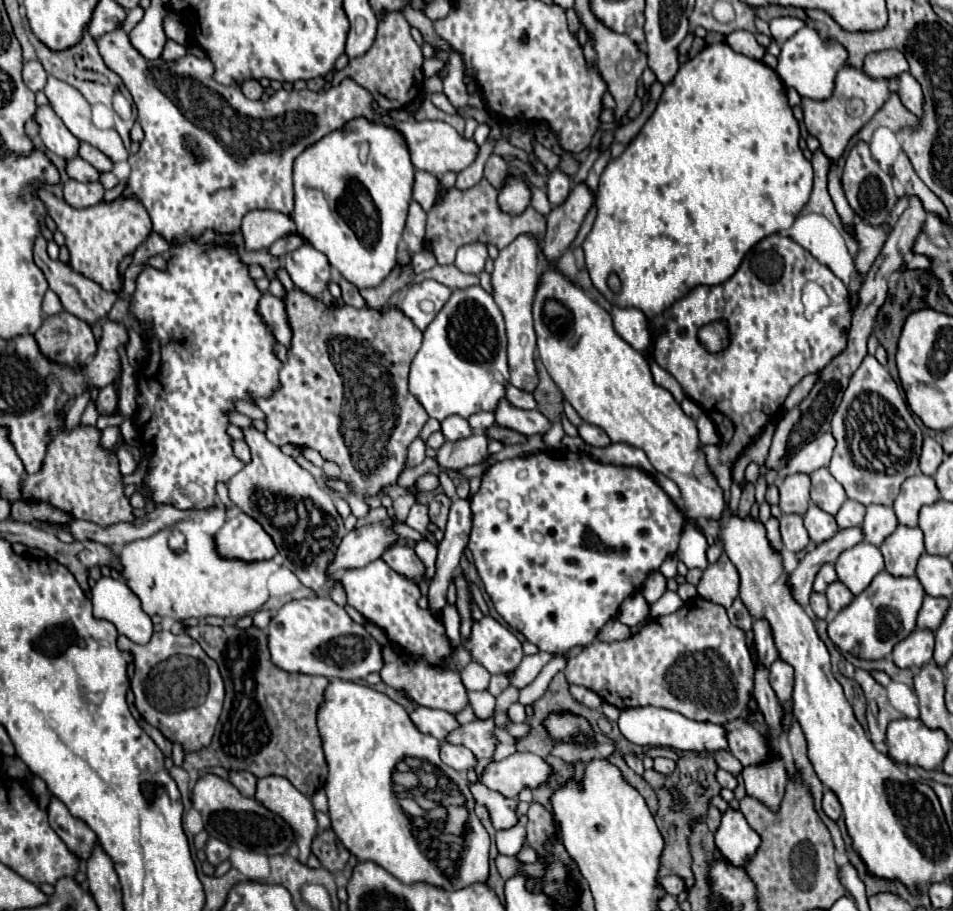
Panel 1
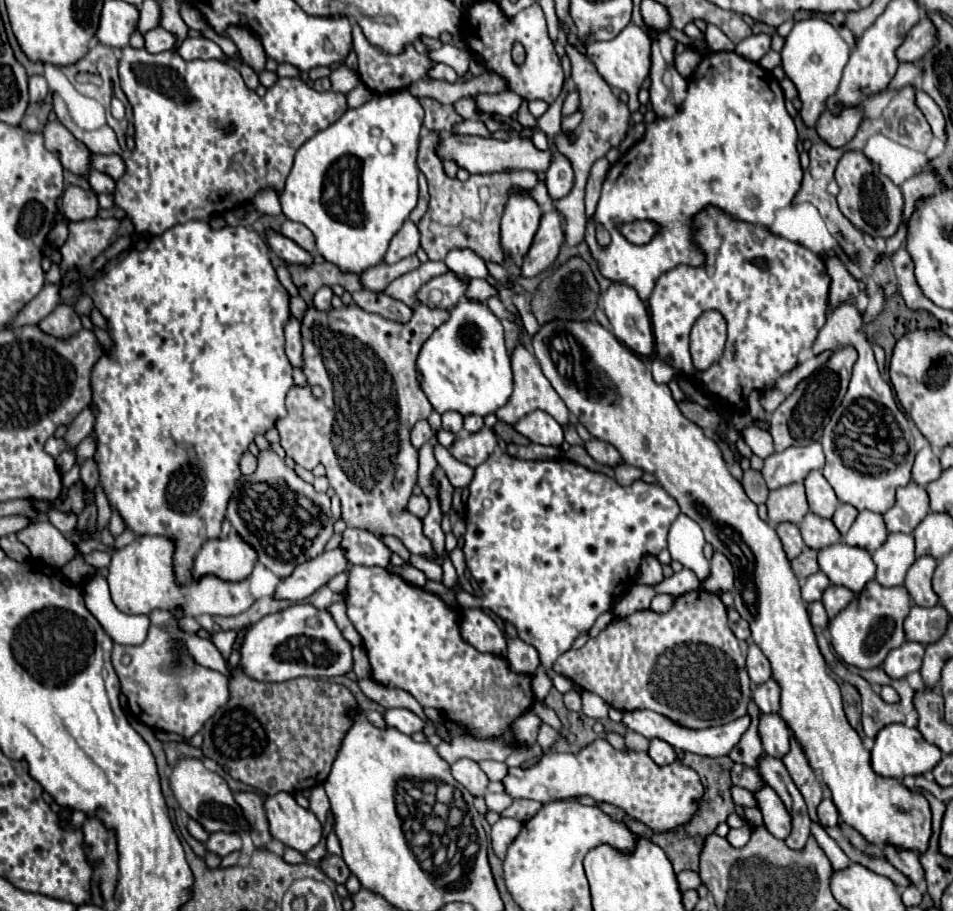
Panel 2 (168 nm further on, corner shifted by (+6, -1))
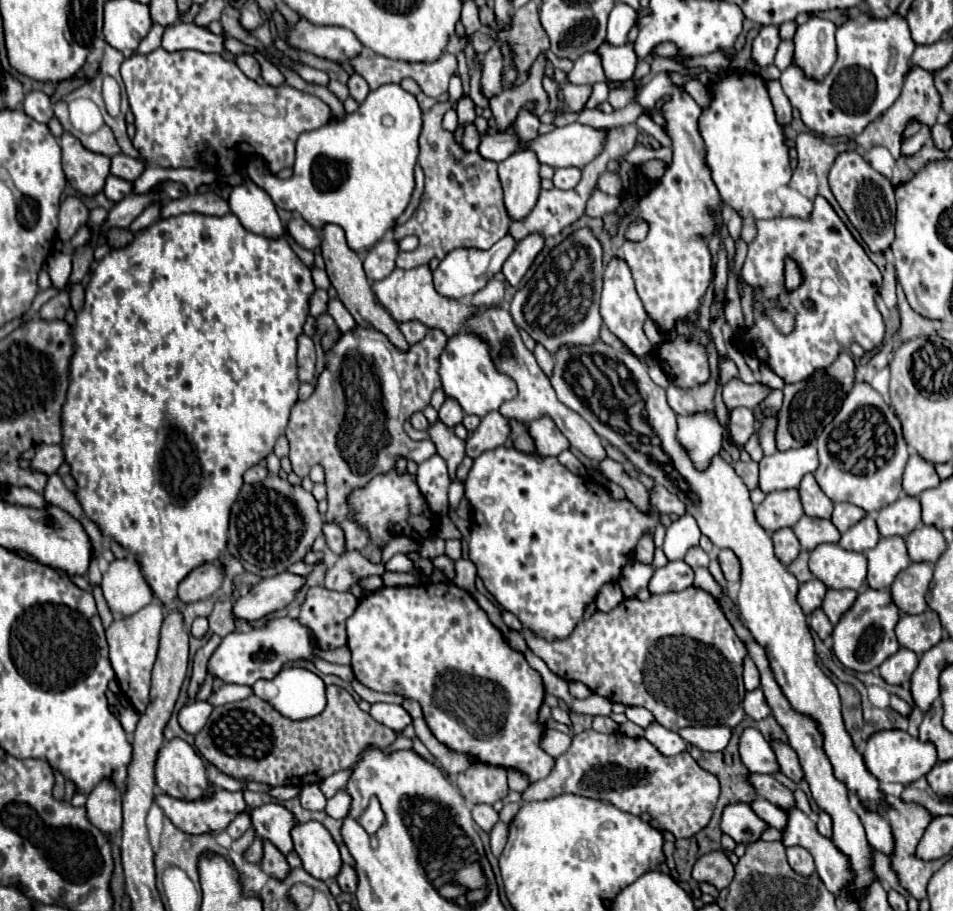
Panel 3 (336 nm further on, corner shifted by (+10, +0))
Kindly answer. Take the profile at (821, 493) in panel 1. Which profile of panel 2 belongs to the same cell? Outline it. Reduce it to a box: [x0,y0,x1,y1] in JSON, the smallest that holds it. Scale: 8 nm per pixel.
[804,471,838,519]

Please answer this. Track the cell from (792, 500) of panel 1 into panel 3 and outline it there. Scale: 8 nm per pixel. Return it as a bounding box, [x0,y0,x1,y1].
[756,490,804,532]

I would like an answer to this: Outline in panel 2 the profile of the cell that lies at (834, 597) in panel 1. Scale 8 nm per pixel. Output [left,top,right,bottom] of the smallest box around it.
[822,585,854,619]

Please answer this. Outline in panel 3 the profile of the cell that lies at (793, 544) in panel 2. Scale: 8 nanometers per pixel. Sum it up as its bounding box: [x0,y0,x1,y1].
[772,528,800,566]

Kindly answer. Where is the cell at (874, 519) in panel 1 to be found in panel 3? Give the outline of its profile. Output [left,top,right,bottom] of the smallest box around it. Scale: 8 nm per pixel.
[840,514,880,552]

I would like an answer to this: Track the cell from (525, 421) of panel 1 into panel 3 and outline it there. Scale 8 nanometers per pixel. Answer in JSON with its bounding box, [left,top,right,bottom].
[526,416,570,456]

